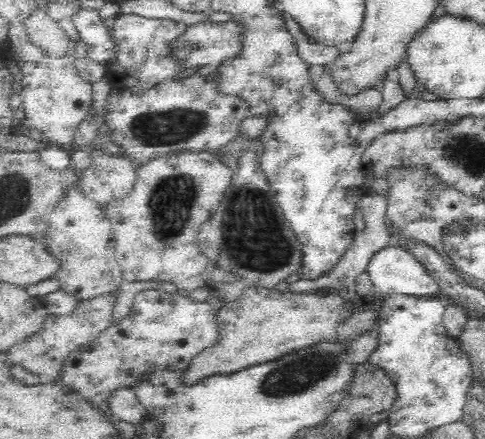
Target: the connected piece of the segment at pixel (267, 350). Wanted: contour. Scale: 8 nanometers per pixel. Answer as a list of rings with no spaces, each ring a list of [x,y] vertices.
[[[246,286],[246,288],[240,293],[237,299],[226,302],[223,307],[215,312],[216,330],[217,337],[216,340],[206,348],[203,348],[199,353],[192,357],[192,360],[187,364],[186,369],[181,372],[181,376],[178,377],[178,385],[180,387],[193,387],[197,383],[201,383],[203,379],[207,379],[213,376],[228,375],[231,373],[236,373],[237,371],[251,367],[252,365],[261,364],[263,362],[273,361],[275,357],[289,353],[291,349],[298,350],[303,346],[309,345],[311,342],[316,342],[319,340],[331,340],[336,337],[336,327],[337,324],[345,317],[349,315],[349,311],[345,311],[342,306],[342,299],[335,293],[330,293],[328,295],[321,295],[321,293],[311,292],[311,293],[301,293],[295,292],[293,290],[288,291],[278,291],[274,288],[259,287],[259,286]]]

